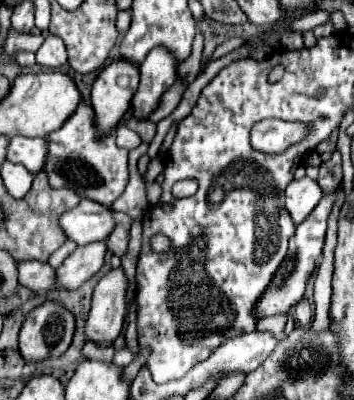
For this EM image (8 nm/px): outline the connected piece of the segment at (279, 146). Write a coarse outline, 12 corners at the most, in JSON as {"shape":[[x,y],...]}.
{"shape":[[261,120],[251,130],[251,146],[281,154],[305,140],[303,122]]}

